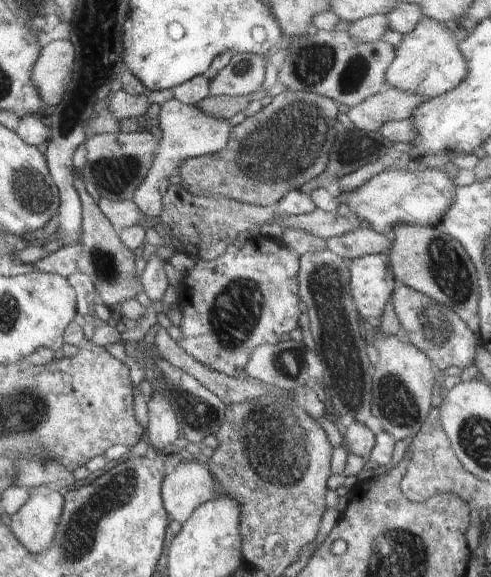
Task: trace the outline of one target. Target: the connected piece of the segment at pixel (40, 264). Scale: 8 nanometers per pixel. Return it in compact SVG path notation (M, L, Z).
M80 240L58 251L39 259L32 266L40 272L50 272L68 277L73 273L81 273L77 260L83 254L83 242Z

